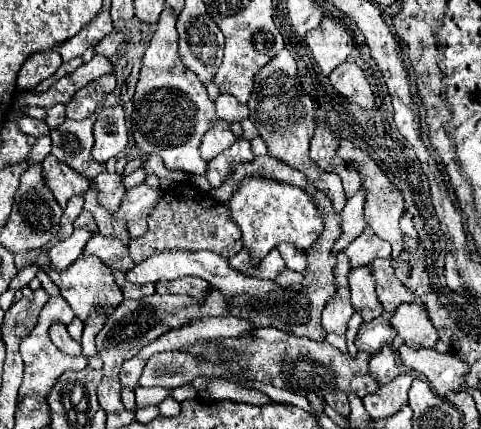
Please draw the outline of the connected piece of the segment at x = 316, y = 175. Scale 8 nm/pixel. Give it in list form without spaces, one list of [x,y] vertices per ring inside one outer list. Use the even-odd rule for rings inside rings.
[[[283,49],[277,57],[271,59],[269,65],[265,65],[257,73],[255,89],[251,93],[247,107],[251,111],[249,119],[255,123],[261,139],[269,147],[269,155],[273,159],[283,161],[289,167],[297,167],[301,173],[305,173],[305,177],[313,183],[313,187],[317,187],[317,191],[323,191],[325,195],[329,195],[329,199],[333,203],[333,211],[341,213],[345,207],[345,201],[347,201],[341,179],[337,179],[335,173],[321,171],[309,157],[309,141],[317,127],[315,117],[313,117],[313,101],[311,101],[311,97],[307,97],[303,93],[295,59],[291,57],[291,53],[287,53],[287,49]]]

